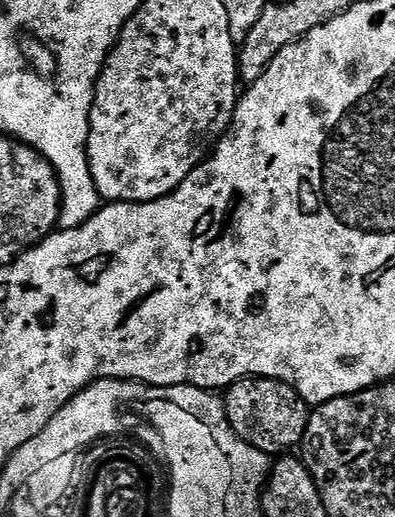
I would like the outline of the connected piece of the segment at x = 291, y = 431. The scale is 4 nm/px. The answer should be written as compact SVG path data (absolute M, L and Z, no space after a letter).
M238 379L231 387L225 388L224 406L229 430L271 457L293 452L290 450L301 444L306 432L308 404L287 383L281 383L278 379Z

